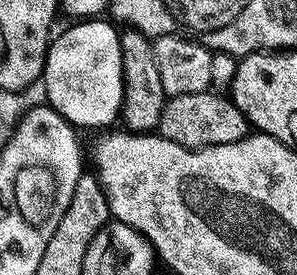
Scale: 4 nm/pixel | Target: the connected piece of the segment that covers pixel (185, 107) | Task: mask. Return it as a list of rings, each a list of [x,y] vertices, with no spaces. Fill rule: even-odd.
[[[208,90],[201,94],[170,97],[161,114],[158,135],[164,136],[166,140],[182,148],[196,150],[241,142],[249,134],[247,119],[245,114],[241,114],[234,100],[226,95],[223,96],[218,96],[215,90]]]

